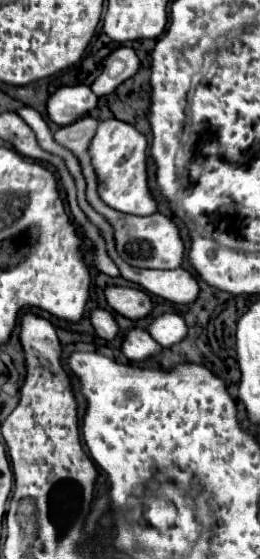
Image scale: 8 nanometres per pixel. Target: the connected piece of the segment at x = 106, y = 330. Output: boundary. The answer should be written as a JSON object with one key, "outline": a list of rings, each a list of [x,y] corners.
{"outline":[[[95,308],[91,314],[89,314],[89,320],[91,320],[91,326],[93,330],[97,332],[97,336],[105,338],[105,340],[113,340],[117,336],[117,322],[113,320],[111,312],[103,310],[103,308]]]}

